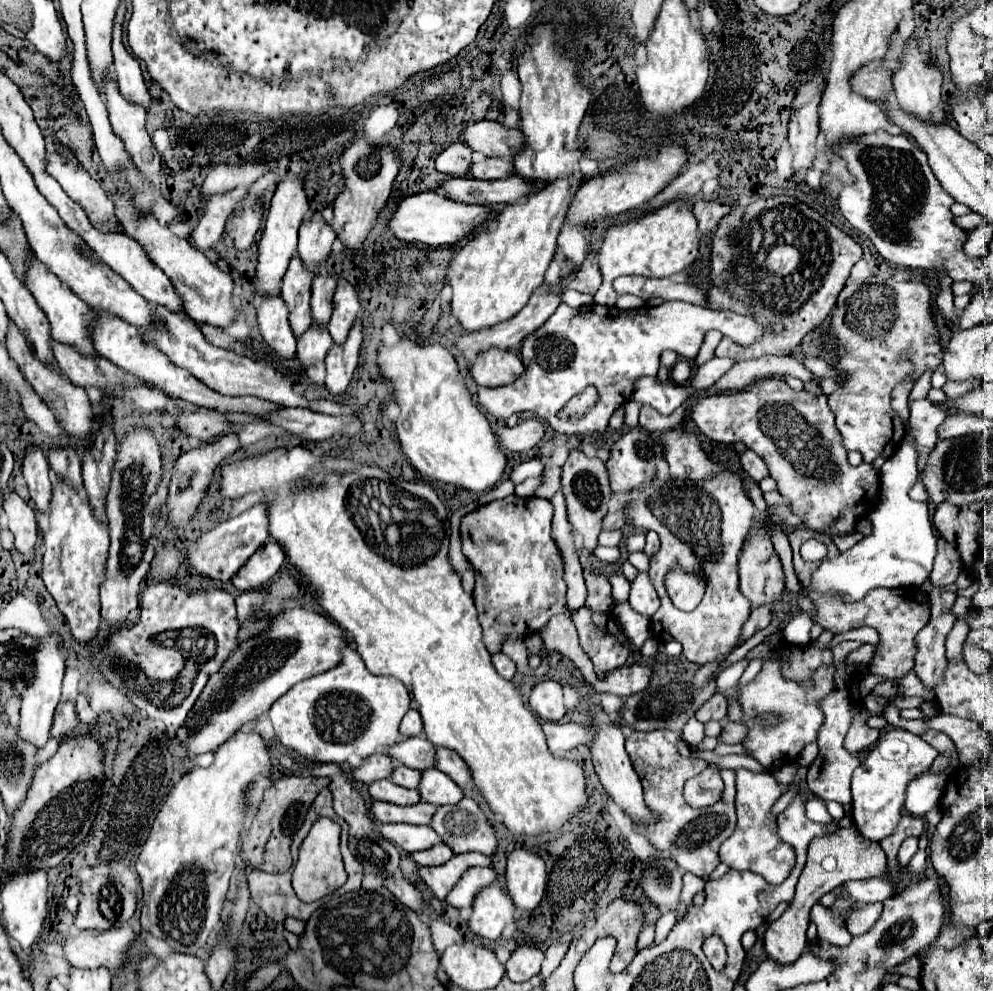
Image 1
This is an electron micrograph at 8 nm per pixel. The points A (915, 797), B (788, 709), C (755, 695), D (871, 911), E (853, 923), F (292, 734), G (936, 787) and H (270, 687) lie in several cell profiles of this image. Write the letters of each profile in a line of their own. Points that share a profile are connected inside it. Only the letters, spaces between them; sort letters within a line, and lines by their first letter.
A G
B C
D E
F
H

